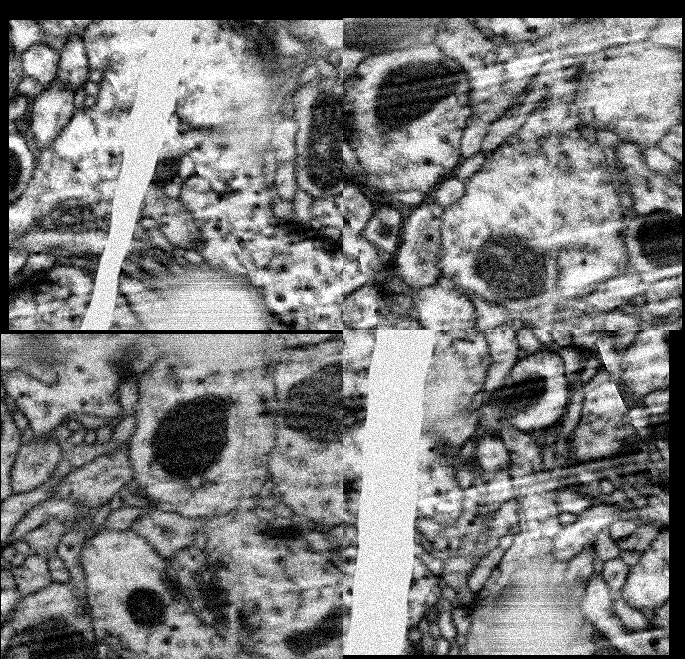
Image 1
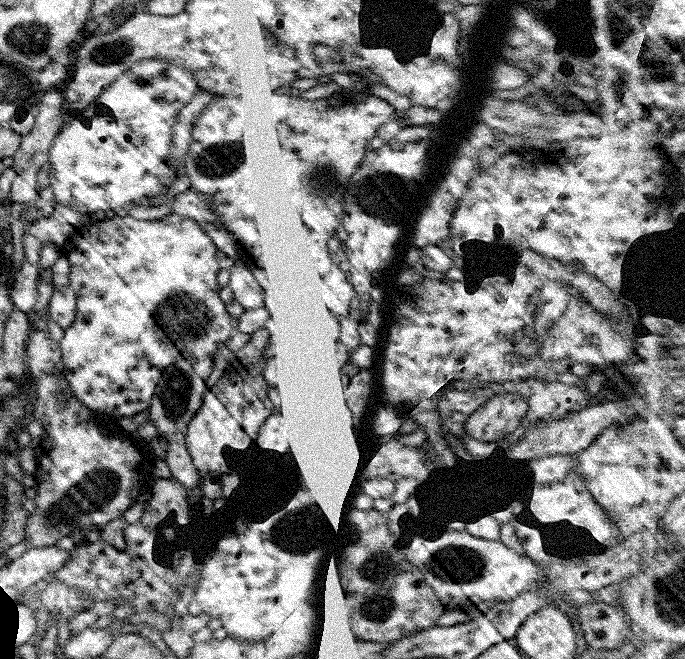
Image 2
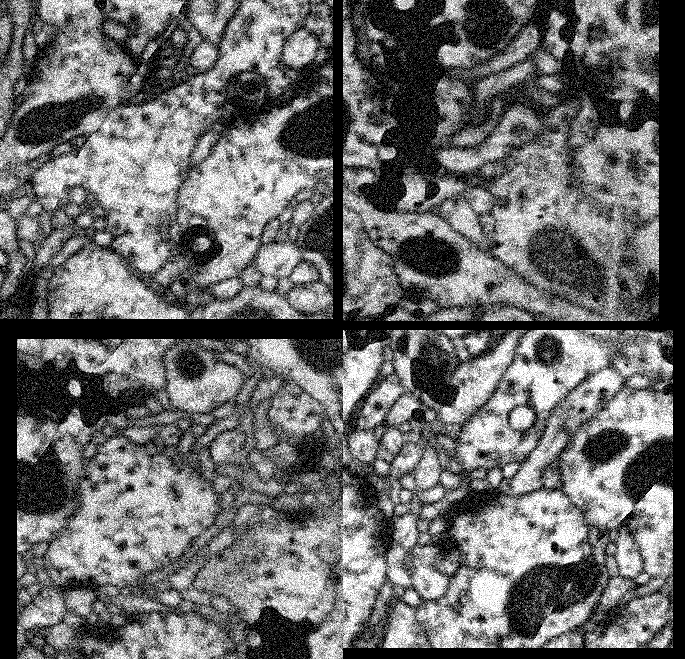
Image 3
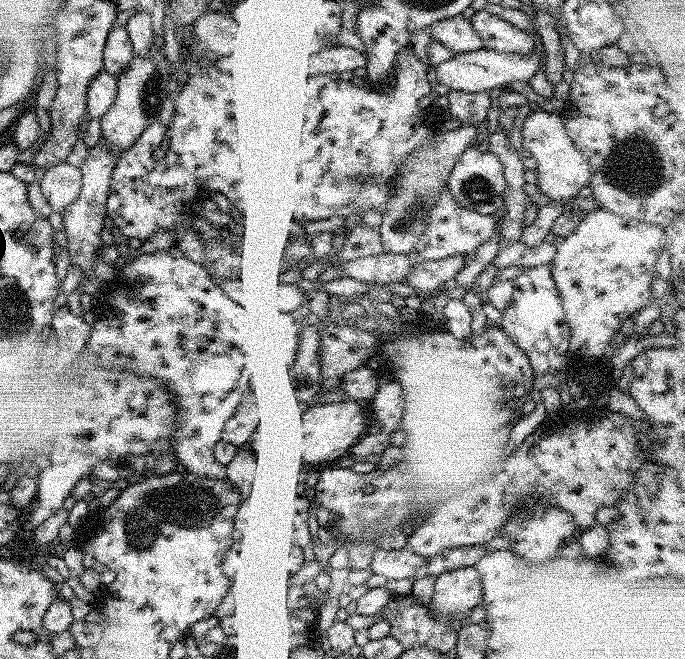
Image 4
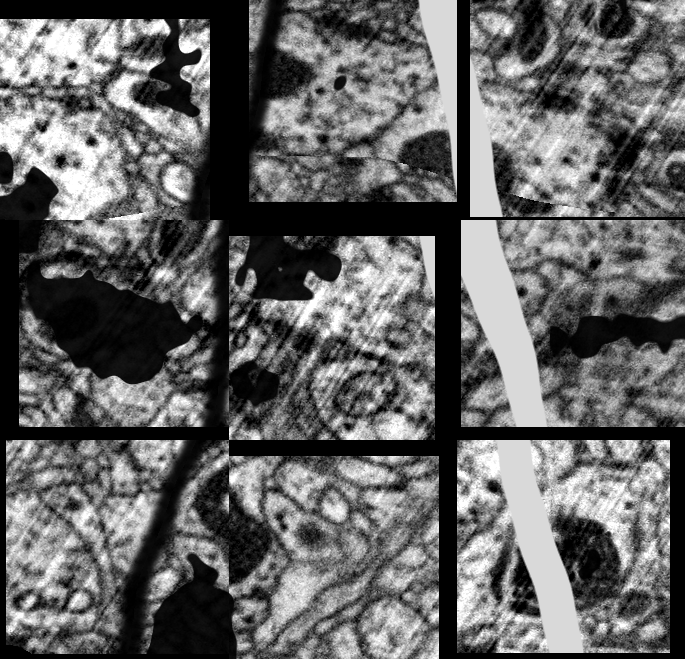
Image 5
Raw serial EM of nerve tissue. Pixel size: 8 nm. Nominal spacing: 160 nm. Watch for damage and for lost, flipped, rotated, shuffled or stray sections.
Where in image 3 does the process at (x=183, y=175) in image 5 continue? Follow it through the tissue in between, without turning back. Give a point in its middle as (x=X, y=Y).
(x=627, y=555)

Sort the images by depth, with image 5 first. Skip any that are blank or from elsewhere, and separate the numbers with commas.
5, 2, 3, 4, 1

